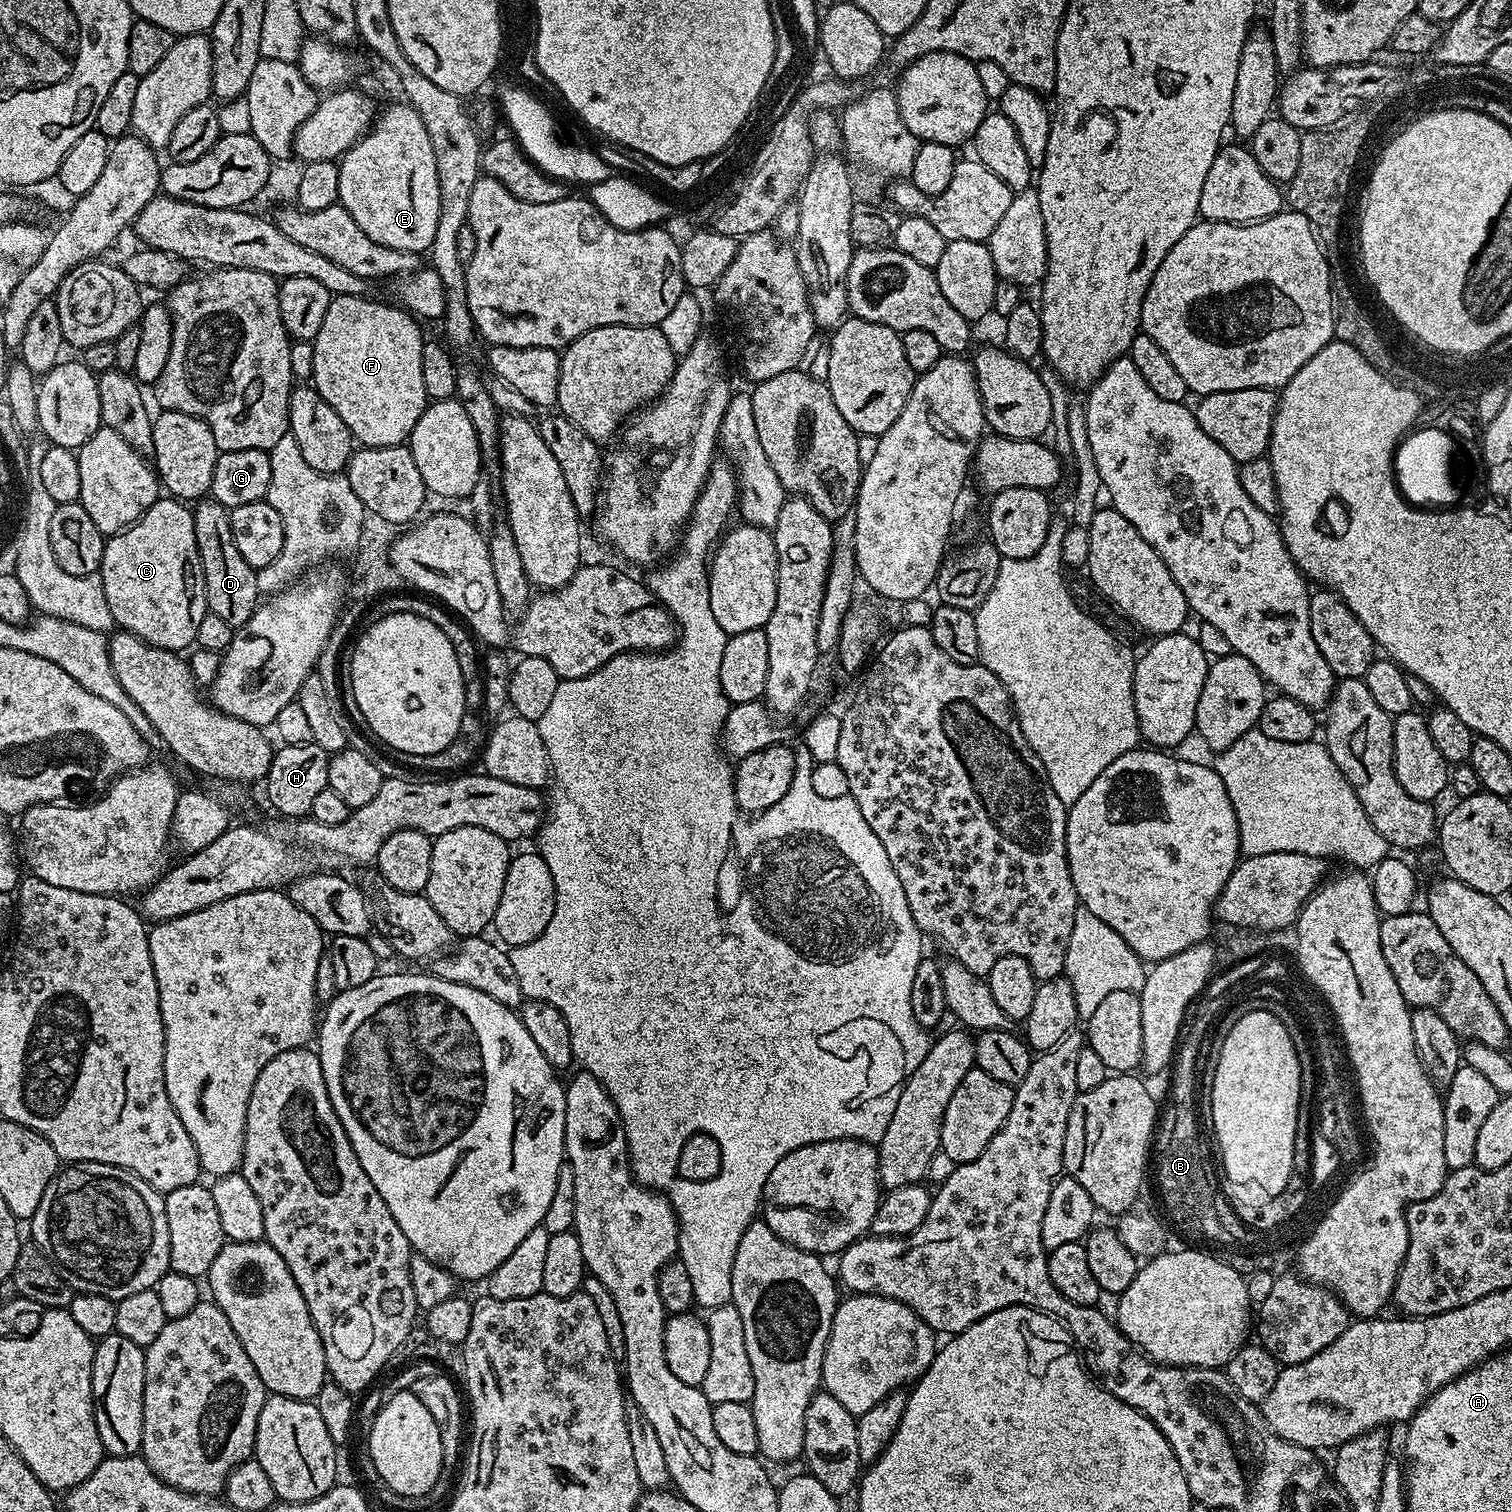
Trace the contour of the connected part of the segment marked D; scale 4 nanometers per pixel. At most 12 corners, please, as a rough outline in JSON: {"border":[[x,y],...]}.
{"border":[[195,505],[208,610],[238,630],[258,607],[257,569],[234,546],[229,509]]}

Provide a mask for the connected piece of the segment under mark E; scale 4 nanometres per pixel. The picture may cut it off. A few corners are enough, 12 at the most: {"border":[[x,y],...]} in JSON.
{"border":[[407,102],[339,157],[338,203],[374,242],[424,254],[440,209]]}

